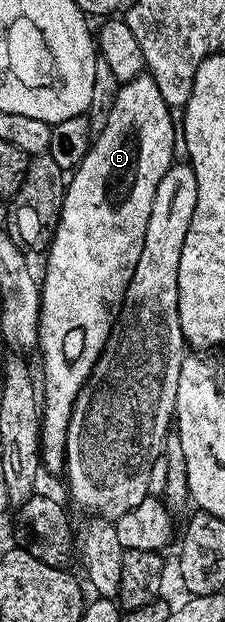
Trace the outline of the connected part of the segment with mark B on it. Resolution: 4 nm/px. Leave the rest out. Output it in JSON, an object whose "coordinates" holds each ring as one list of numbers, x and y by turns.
{"coordinates":[[147,74,136,76,134,80,126,80,121,85,119,94,115,98,115,106,111,106,111,114,107,118,107,126,96,133,95,139,90,143,89,152,76,168,72,169,71,175,67,180,65,189,65,201,61,207,61,217,57,223,57,229,53,235,53,241,50,242,47,249,49,261,45,264,45,280,40,281,41,285,41,317,37,327,37,343,39,353,41,352,41,368,45,371,45,388,43,384,43,407,41,410,41,462,46,473,65,471,65,439,67,430,71,422,73,413,73,403,77,401,77,396,81,393,85,383,89,381,89,375,93,372,95,362,101,357,101,352,105,349,105,343,109,341,109,336,113,332,113,323,116,322,121,310,121,303,125,300,125,291,131,282,131,274,135,274,135,266,139,262,139,254,143,254,143,238,147,234,147,222,151,218,151,202,155,202,155,190,167,174,167,170,175,162,173,156,173,143,178,143,179,132,173,129,174,113,163,102,163,94,159,94,159,86,155,86,155,78]]}

